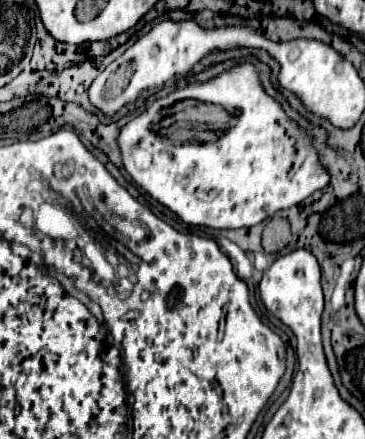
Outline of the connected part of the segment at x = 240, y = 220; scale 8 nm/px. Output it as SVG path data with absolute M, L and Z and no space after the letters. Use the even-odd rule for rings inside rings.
M236 63L230 69L224 69L220 75L202 81L202 83L188 83L182 89L174 89L170 95L156 99L150 103L136 119L128 121L118 133L118 147L122 153L124 169L130 177L156 201L166 205L174 211L184 223L190 225L204 225L212 229L240 229L252 227L272 217L280 209L288 209L292 205L302 203L314 191L324 189L330 183L328 169L320 163L320 155L312 145L308 133L292 121L282 103L268 95L262 87L260 73L252 63ZM182 99L198 99L202 103L218 103L226 109L242 109L234 127L226 130L217 142L204 145L168 145L162 143L156 135L152 135L152 127L160 121L160 109L174 105Z

